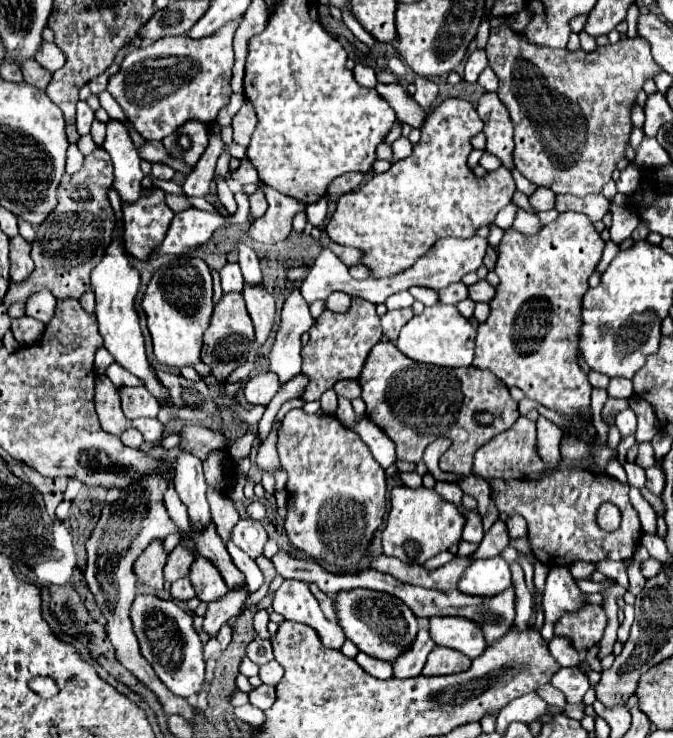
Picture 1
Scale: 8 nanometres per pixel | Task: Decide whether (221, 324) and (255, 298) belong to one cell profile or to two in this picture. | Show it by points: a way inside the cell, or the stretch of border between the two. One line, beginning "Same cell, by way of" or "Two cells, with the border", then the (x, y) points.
Two cells, with the border (242, 294), (244, 301), (246, 302), (248, 313), (250, 314), (250, 317), (252, 318), (255, 327), (255, 347)

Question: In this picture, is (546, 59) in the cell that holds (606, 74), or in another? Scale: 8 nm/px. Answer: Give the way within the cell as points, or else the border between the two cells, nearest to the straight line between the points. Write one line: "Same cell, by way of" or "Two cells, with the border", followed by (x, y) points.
Same cell, by way of (574, 78)

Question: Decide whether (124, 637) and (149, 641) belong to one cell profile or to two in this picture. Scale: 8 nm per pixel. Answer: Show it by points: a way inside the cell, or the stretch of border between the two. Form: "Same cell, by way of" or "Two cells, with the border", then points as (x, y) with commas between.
Two cells, with the border (139, 592), (132, 603), (130, 617), (140, 646), (140, 653), (150, 663), (157, 678), (177, 698), (187, 699)

